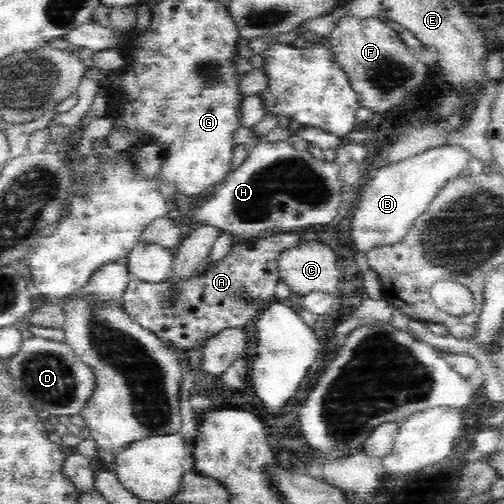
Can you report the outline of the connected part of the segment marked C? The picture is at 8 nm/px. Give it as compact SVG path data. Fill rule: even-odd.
M302 238L294 246L284 249L278 255L277 269L279 279L291 290L296 303L310 292L326 292L338 296L336 288L342 281L343 275L338 269L338 256L334 248L322 240L318 242Z

